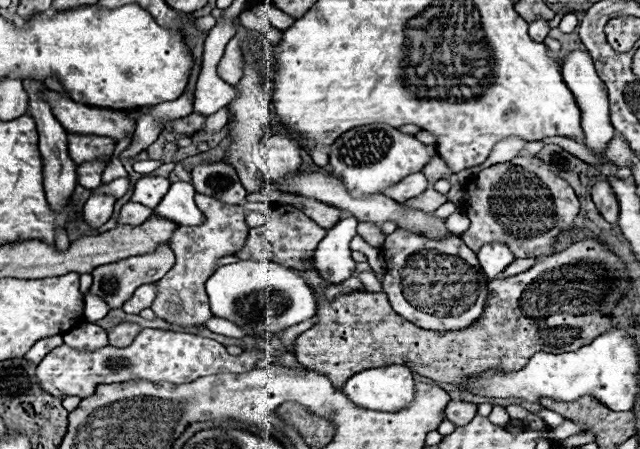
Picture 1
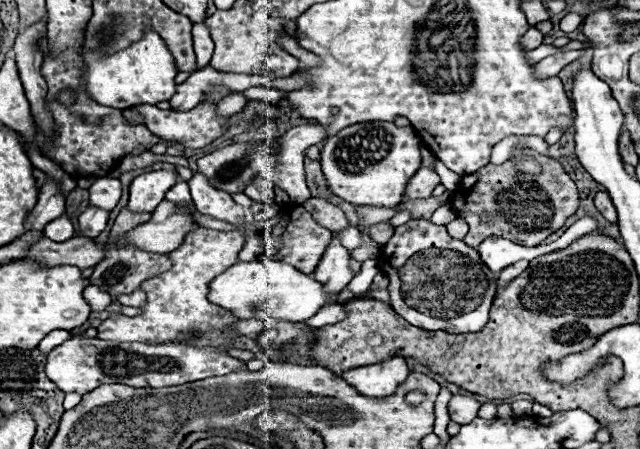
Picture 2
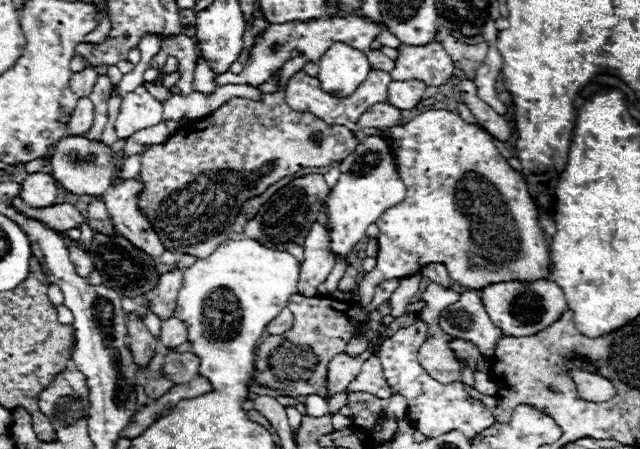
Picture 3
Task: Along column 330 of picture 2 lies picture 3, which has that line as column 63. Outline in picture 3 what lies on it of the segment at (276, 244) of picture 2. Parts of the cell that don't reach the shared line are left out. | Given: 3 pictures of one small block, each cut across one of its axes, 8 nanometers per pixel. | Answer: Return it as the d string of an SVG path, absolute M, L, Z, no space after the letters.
M62 232L60 234L64 240L66 240L66 246L70 248L70 260L74 260L74 266L76 266L76 272L78 272L78 276L82 276L82 278L88 278L90 276L90 272L94 270L94 264L92 264L92 258L90 258L90 254L86 254L86 252L82 252L82 250L78 250L78 246L76 246L76 242L70 242L68 238L66 238L66 232Z

